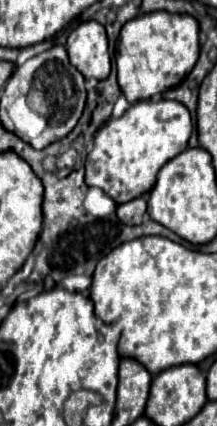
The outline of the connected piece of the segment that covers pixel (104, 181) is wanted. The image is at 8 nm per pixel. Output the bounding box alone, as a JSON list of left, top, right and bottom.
[86,101,192,205]

